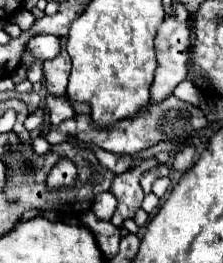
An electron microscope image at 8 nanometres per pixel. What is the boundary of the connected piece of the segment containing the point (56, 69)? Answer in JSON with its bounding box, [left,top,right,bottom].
[43,48,71,96]

